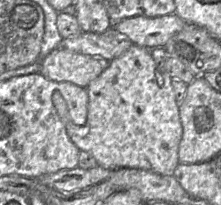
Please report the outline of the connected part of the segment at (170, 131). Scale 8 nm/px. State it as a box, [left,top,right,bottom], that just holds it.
[53,44,183,175]

